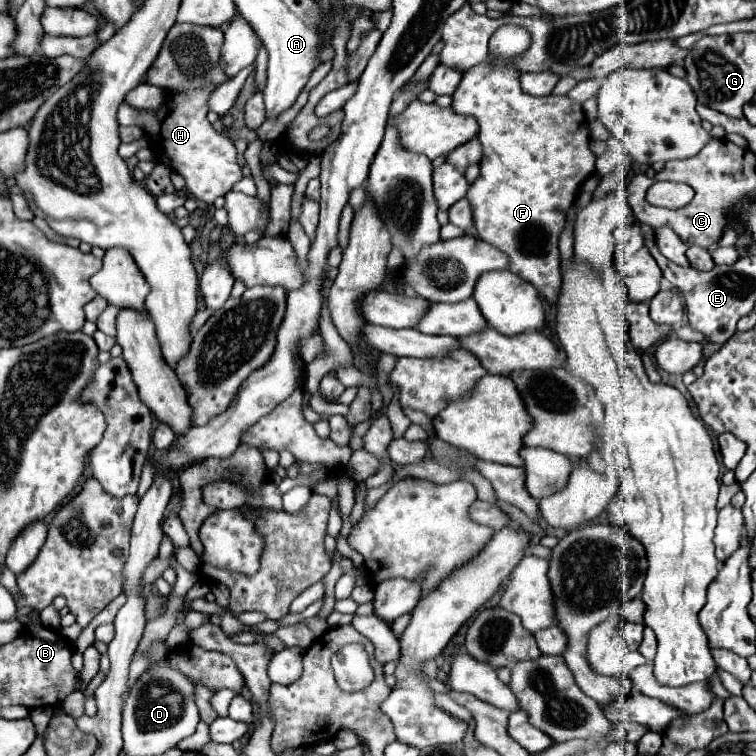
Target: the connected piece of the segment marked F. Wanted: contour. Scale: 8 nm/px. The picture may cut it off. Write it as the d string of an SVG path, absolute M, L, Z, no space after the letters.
M505 24L493 32L489 40L489 64L477 64L463 74L455 94L453 110L457 114L475 116L481 132L479 140L483 146L483 158L479 162L479 178L469 186L467 200L473 206L473 224L481 240L493 244L509 258L509 270L531 282L537 292L551 304L557 304L557 296L563 284L559 264L559 234L565 228L567 212L573 206L583 182L595 172L595 154L589 148L591 130L583 112L583 106L567 96L529 96L521 92L521 72L513 64L525 48L529 48L531 36L525 28Z

